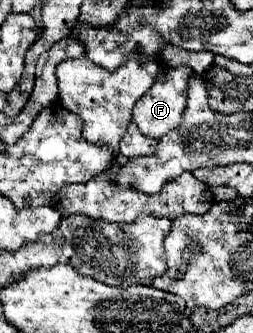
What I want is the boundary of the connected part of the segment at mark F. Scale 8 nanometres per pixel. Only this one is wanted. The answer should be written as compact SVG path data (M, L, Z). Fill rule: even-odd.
M179 66L179 68L161 68L155 84L151 86L151 90L147 94L143 94L135 108L133 108L133 120L137 124L137 128L141 130L141 134L159 140L161 136L165 136L167 132L179 128L183 112L187 108L187 80L189 80L191 70L187 66Z

